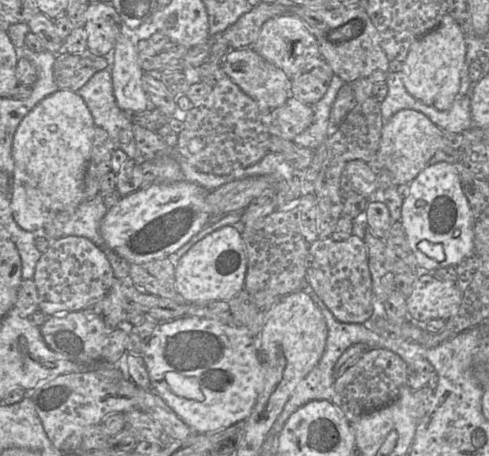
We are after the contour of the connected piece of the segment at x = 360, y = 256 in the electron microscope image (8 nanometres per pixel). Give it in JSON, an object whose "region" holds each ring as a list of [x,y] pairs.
{"region":[[[351,235],[337,242],[331,237],[317,239],[309,245],[306,265],[307,285],[312,289],[334,317],[342,323],[368,322],[377,313],[377,303],[372,290],[367,249],[363,239]]]}

